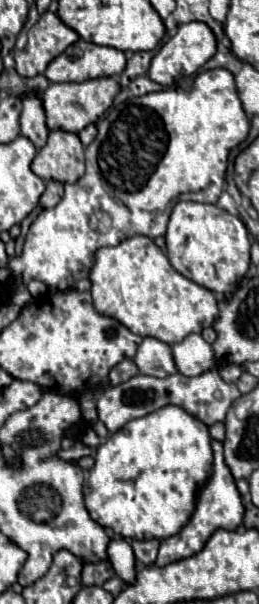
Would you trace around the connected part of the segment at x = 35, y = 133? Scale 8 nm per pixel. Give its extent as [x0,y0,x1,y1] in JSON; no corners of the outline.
[21,94,47,150]

